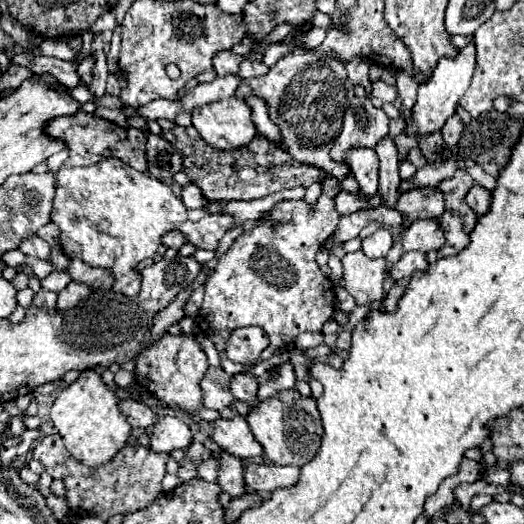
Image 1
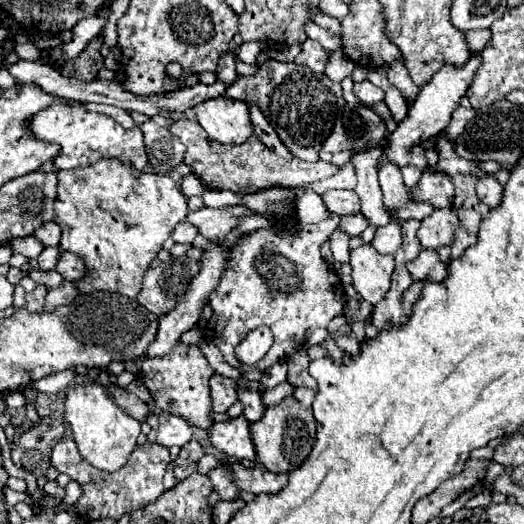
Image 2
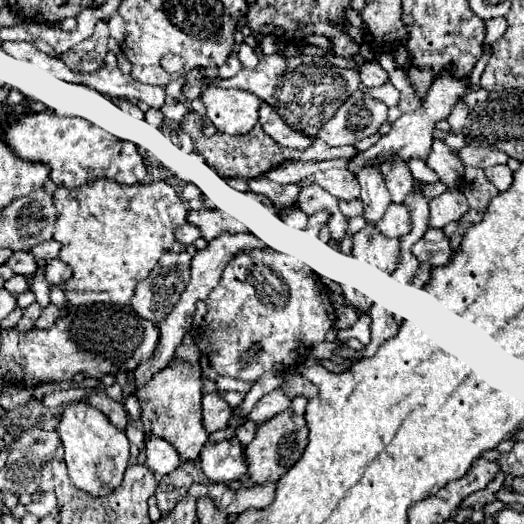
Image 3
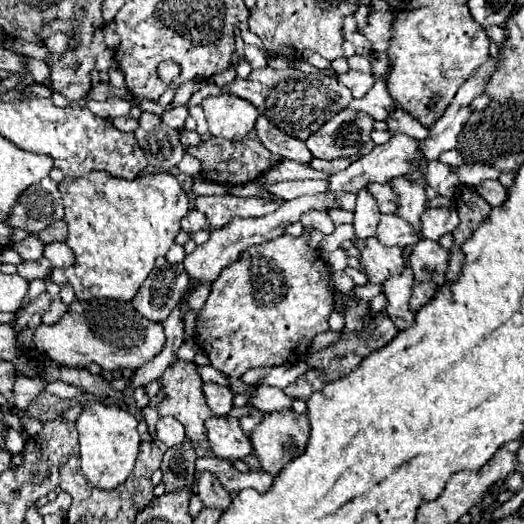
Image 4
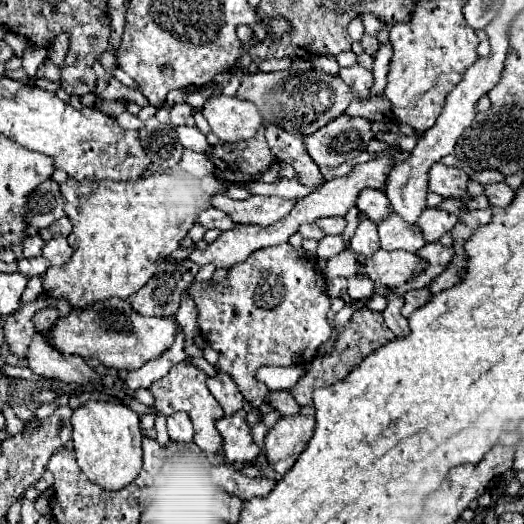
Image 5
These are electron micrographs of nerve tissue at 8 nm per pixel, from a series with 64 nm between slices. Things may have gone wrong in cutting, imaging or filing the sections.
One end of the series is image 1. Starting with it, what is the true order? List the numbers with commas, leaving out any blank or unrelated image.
1, 2, 3, 4, 5

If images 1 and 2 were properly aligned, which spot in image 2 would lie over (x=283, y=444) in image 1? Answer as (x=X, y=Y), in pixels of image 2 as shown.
(x=275, y=448)

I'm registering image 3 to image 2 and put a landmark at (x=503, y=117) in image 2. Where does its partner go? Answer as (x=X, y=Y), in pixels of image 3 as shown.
(x=511, y=107)

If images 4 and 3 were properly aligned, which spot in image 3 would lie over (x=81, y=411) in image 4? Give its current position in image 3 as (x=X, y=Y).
(x=68, y=417)

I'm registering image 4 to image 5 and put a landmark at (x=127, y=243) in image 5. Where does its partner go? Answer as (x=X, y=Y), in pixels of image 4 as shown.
(x=124, y=246)

